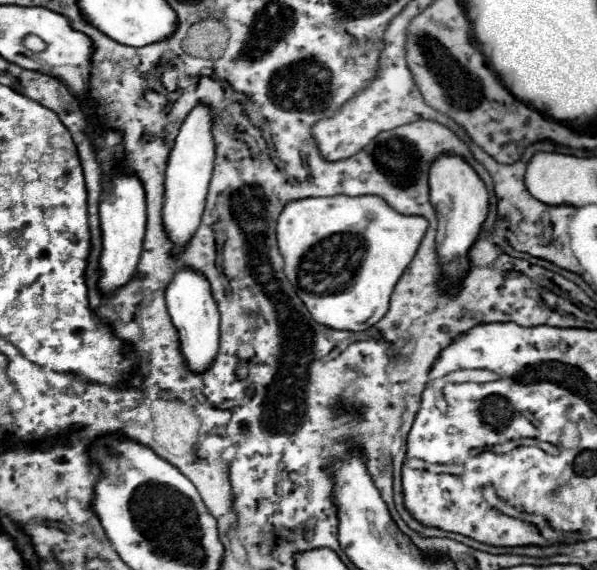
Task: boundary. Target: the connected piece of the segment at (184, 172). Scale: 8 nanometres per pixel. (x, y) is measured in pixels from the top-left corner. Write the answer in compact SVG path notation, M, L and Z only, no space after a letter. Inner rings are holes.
M197 103L193 111L187 115L173 151L169 155L169 165L165 173L165 207L163 207L163 225L169 233L169 239L177 245L177 251L189 241L189 237L197 231L201 223L201 213L205 207L207 185L211 181L213 161L215 161L215 143L211 135L213 115L211 109L203 103Z

